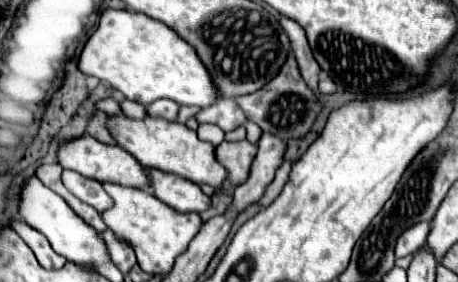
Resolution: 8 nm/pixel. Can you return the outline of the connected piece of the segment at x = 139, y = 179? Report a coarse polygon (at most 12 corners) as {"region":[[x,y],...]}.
{"region":[[89,134],[59,144],[57,162],[99,182],[147,188],[145,168]]}

